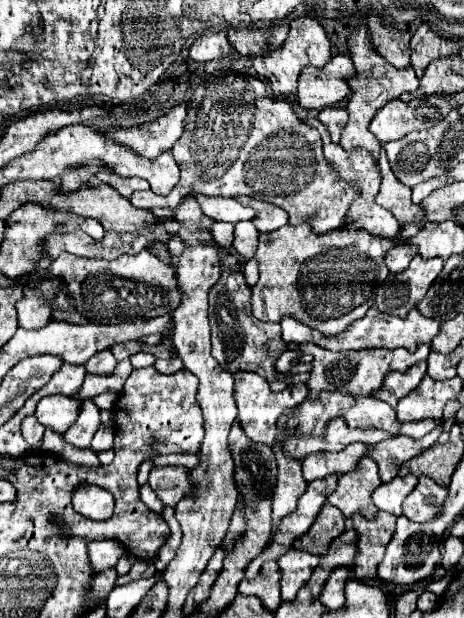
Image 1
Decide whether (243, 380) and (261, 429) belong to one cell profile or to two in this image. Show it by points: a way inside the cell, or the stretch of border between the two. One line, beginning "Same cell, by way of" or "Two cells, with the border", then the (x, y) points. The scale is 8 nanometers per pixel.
Same cell, by way of (250, 406)

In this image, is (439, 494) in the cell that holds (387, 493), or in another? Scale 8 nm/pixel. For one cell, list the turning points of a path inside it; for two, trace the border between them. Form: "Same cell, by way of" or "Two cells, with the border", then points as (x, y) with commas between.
Two cells, with the border (402, 515), (404, 500), (414, 491), (414, 488), (416, 488), (416, 486), (418, 485), (418, 477)

